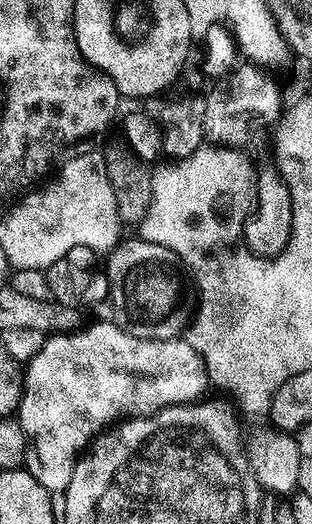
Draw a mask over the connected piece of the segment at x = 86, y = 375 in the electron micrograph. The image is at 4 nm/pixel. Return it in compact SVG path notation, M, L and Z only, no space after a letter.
M108 319L97 325L86 325L75 331L49 336L42 351L38 351L23 370L24 394L20 399L18 420L28 436L28 457L34 457L34 461L26 462L26 468L38 483L42 483L42 487L50 491L68 488L78 454L113 423L121 419L148 417L166 405L186 405L197 400L203 394L200 392L210 385L204 361L187 339L142 339L119 329Z

